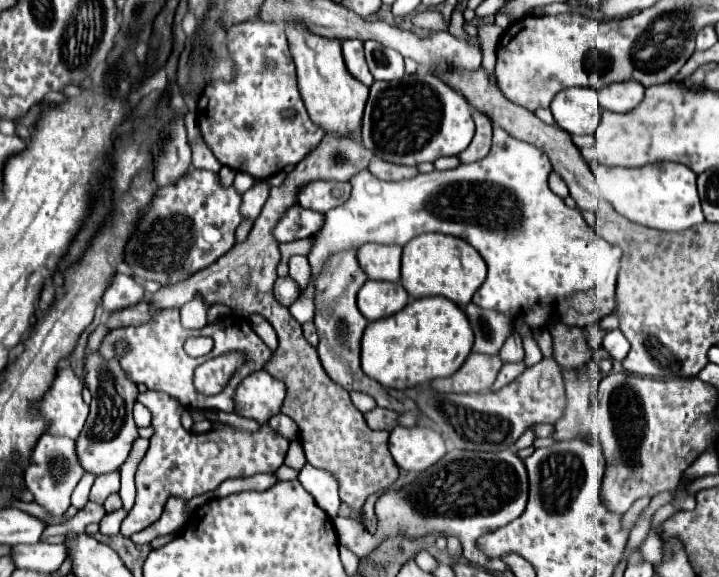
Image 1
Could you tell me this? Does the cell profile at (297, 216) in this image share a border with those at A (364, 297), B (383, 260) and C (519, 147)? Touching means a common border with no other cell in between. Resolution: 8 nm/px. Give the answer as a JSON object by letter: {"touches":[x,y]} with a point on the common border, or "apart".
{"A":"apart","B":"apart","C":{"touches":[321,225]}}

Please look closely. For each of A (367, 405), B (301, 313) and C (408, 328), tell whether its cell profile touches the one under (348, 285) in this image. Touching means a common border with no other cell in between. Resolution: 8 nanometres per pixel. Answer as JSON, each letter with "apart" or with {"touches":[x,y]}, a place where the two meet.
{"A":{"touches":[365,394]},"B":{"touches":[314,299]},"C":{"touches":[360,362]}}

